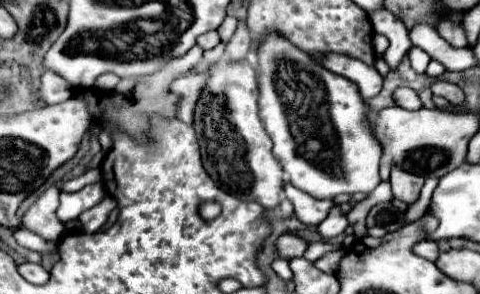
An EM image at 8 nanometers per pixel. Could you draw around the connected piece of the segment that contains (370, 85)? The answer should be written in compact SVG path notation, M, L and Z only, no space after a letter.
M317 54L311 58L317 64L321 64L323 68L331 70L333 74L339 74L339 76L351 80L353 84L357 84L363 100L369 100L381 92L381 86L383 86L381 74L375 68L363 64L361 60L355 60L355 58L349 58L343 54Z

